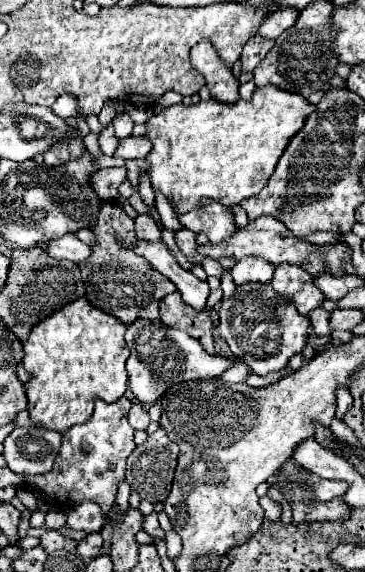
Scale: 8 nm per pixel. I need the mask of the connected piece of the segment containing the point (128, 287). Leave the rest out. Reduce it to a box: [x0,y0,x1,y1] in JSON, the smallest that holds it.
[78,201,176,325]

